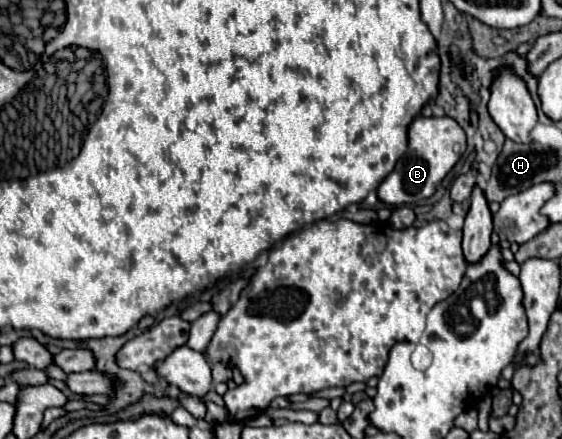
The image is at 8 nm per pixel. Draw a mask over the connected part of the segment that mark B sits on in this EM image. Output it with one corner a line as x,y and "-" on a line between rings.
416,116
408,128
408,150
396,162
392,174
378,186
378,198
390,206
416,204
424,198
430,198
436,192
438,184
444,180
444,176
460,160
460,154
454,150
458,142
466,142
466,136
456,120
448,116
442,118

